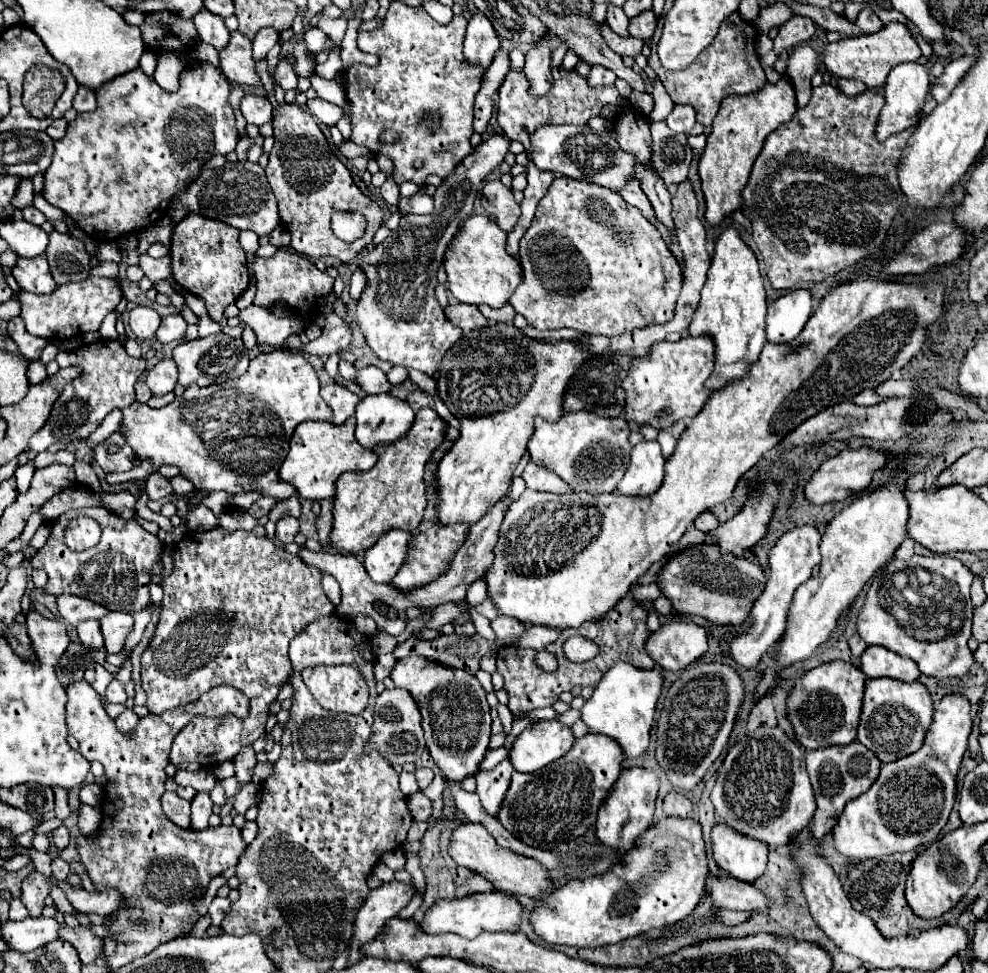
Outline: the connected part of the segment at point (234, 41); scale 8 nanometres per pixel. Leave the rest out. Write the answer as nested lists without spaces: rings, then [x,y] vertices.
[[[242,32],[230,34],[230,44],[220,52],[220,70],[232,84],[260,86],[256,64],[252,58],[252,42]]]

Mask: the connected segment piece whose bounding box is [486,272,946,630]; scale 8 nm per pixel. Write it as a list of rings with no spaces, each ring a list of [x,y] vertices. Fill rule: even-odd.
[[[866,272],[856,274],[856,278],[852,278],[846,284],[840,284],[836,288],[832,288],[816,306],[814,314],[808,318],[802,334],[798,334],[798,338],[794,338],[794,342],[786,342],[782,346],[774,346],[772,342],[766,342],[758,362],[750,364],[750,370],[746,376],[736,378],[734,382],[726,384],[726,388],[716,390],[706,406],[700,410],[698,416],[694,416],[690,420],[690,424],[686,426],[686,430],[682,432],[678,446],[674,450],[674,454],[668,458],[668,470],[666,470],[666,478],[662,482],[662,486],[658,488],[658,494],[650,494],[650,498],[626,498],[622,494],[618,494],[616,490],[610,494],[548,494],[548,492],[538,492],[538,490],[524,490],[522,496],[508,508],[508,512],[504,514],[502,526],[500,526],[500,538],[498,544],[494,546],[494,562],[486,574],[486,582],[488,582],[488,592],[492,596],[492,602],[496,604],[496,608],[500,610],[500,614],[504,616],[512,616],[518,618],[520,622],[526,624],[544,624],[550,628],[578,628],[582,622],[592,620],[592,618],[602,618],[608,610],[612,610],[620,598],[624,598],[630,590],[630,586],[638,580],[638,576],[642,576],[652,564],[668,558],[668,554],[672,552],[672,544],[680,540],[680,536],[688,530],[688,526],[692,526],[694,518],[698,514],[702,514],[704,510],[708,510],[708,506],[716,506],[724,500],[728,500],[732,496],[732,490],[736,486],[736,482],[740,480],[740,476],[744,472],[748,472],[768,450],[776,448],[782,438],[788,434],[788,430],[794,430],[796,426],[800,426],[806,418],[822,412],[824,408],[830,408],[838,402],[846,402],[852,400],[856,394],[860,394],[866,388],[878,388],[882,382],[886,382],[894,370],[906,366],[912,356],[918,354],[918,350],[924,346],[926,338],[928,338],[928,328],[930,324],[934,324],[940,316],[942,316],[942,306],[944,306],[944,284],[904,284],[904,282],[894,282],[894,280],[884,280],[884,278],[874,278],[868,276]]]

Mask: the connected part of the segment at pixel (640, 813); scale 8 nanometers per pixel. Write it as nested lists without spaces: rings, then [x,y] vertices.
[[[628,768],[620,774],[618,782],[612,786],[610,794],[604,798],[598,808],[596,818],[596,838],[616,850],[626,850],[626,846],[634,846],[636,838],[652,824],[654,818],[654,802],[658,796],[658,778],[654,772],[646,768]]]

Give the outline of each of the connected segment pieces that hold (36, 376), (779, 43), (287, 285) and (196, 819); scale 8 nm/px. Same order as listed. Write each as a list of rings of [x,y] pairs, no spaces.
[[[40,360],[30,362],[30,366],[28,366],[28,378],[30,378],[30,384],[38,384],[38,382],[46,380],[46,378],[48,378],[48,374],[46,374],[46,364],[40,362]]]
[[[792,16],[786,24],[780,26],[778,36],[774,38],[774,52],[780,54],[782,50],[792,50],[794,46],[810,40],[814,32],[816,32],[816,24],[812,18]]]
[[[278,250],[270,258],[256,258],[254,264],[254,276],[256,276],[256,298],[254,304],[258,306],[270,306],[274,302],[284,302],[290,308],[298,310],[302,318],[316,318],[318,308],[316,308],[316,298],[324,296],[332,290],[334,280],[326,274],[320,272],[314,262],[310,262],[306,256],[294,254],[290,250]]]
[[[198,792],[196,798],[192,800],[192,830],[206,830],[208,828],[208,818],[212,814],[212,800],[206,792]]]

